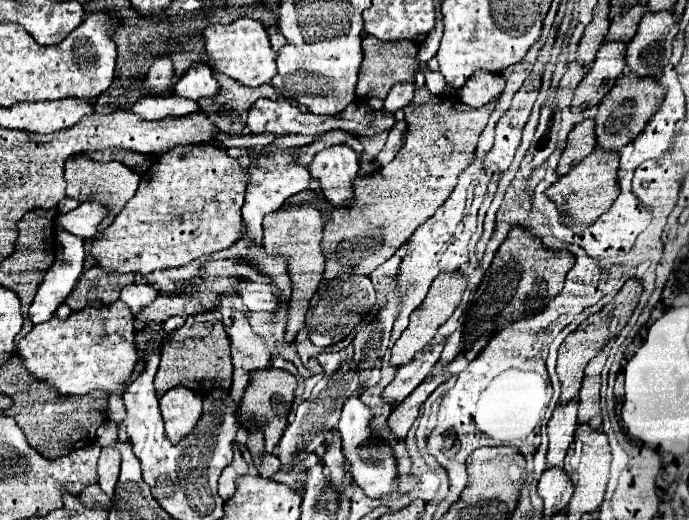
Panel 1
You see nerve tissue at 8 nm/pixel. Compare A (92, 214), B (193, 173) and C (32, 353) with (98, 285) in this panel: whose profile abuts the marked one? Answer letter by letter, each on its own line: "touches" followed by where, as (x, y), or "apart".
A: apart
B: touches (113, 271)
C: touches (110, 303)

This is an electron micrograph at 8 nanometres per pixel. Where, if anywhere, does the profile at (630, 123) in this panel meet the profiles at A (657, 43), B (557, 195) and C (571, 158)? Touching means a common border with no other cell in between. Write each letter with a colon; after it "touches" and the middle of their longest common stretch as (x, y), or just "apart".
A: touches (640, 76)
B: touches (606, 150)
C: touches (594, 133)

